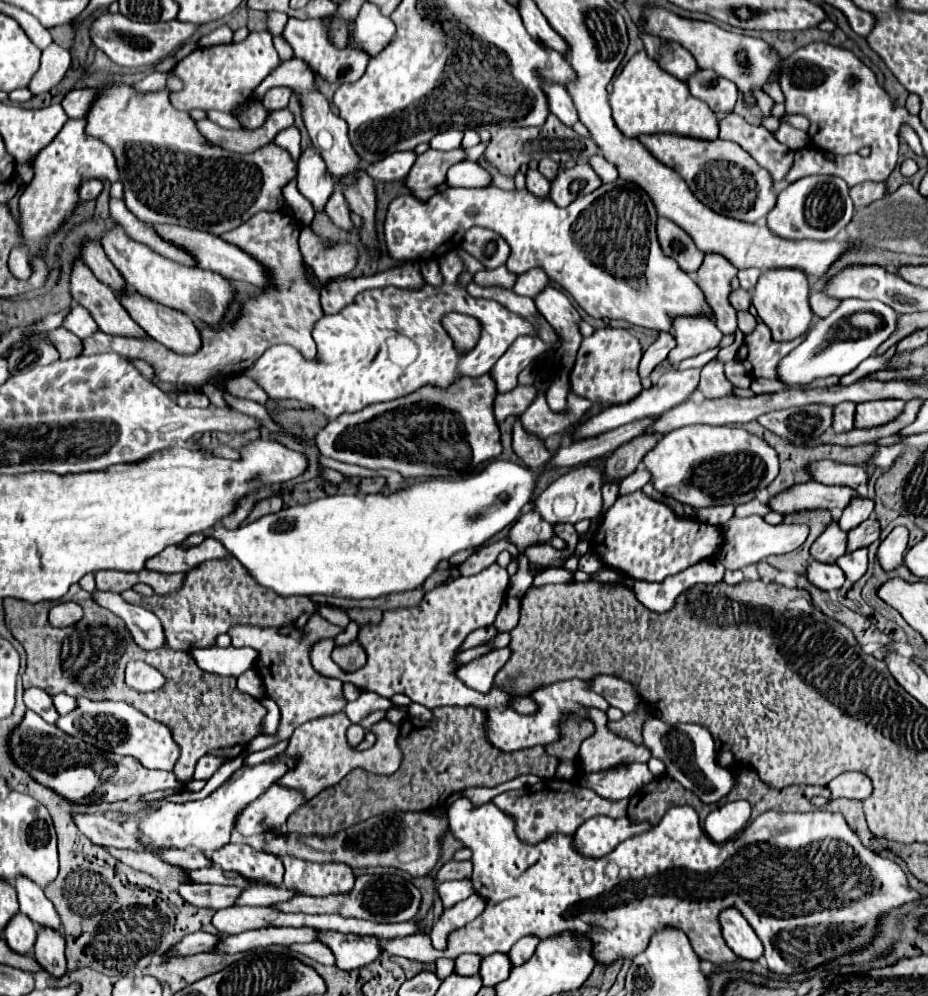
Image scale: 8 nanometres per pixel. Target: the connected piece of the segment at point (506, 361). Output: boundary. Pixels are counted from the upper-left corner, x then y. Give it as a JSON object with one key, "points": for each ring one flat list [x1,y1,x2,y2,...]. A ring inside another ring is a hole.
{"points":[[519,336,509,350,497,360,497,364,491,370,491,376,495,378,497,390,499,392,509,392,517,386,517,374,525,368,537,362,537,358,543,352,553,350,553,346,549,346,539,340,537,336]]}

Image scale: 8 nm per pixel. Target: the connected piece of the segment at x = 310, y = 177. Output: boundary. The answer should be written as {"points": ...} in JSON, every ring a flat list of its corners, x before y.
{"points":[[313,146,301,154,301,160,297,164,297,186,299,192,313,204,315,212,325,210,325,204,335,190,335,182,329,178,325,162,317,150,313,150]]}

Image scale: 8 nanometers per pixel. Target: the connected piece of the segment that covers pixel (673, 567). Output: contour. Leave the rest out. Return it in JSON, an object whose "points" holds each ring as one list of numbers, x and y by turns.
{"points":[[643,492,619,496,617,502,605,512,599,524,599,532,591,538,591,550,605,560,609,568,621,568,635,580,663,582,665,576,673,576,699,560,717,556,723,544,719,526,709,526,691,518,677,518,671,508]]}

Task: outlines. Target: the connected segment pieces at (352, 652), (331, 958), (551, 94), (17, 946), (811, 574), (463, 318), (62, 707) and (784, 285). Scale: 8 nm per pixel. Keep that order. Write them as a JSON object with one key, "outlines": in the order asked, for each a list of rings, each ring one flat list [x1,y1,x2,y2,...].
{"outlines":[[[353,642,353,644,345,646,345,648,335,648,333,654,331,654,331,658,345,672,355,672,355,670,359,670,365,664,367,656,365,656,363,648,359,646,359,642]],[[319,940,317,942,309,942,309,944,293,944,291,948,297,950,297,952,301,952,301,954,305,954,305,956,315,958,321,964,335,966,335,954,331,952,331,948,327,944,323,944]],[[545,82,543,86,545,86,545,94,549,98,549,110,551,110,551,114,555,114,567,126,573,126,575,122,579,122,573,98,569,96,567,88,557,86,557,84,549,84,549,82]],[[17,912,11,922,7,922,5,930,5,940,9,944,11,950,15,950,17,954,29,954,29,950,35,944,35,936,37,936,37,924,31,922,29,916]],[[813,562,807,568,807,578,811,584,815,584,825,592,835,592,845,582,845,574,837,564,821,564,821,562]],[[449,312,443,316,441,324,443,324,445,332,453,338,455,348,461,354,465,354,477,346,479,336,481,336,481,322,477,318,459,314,459,312]],[[65,694,53,696,53,704,55,704,55,708,60,715,69,714,73,708,77,708,77,700,71,698,71,696,65,696]],[[779,268,779,270,765,270,759,276,753,294,753,306,759,318,771,328,775,340,793,340,803,334,813,318,809,306,809,284,805,272,797,268]]]}

